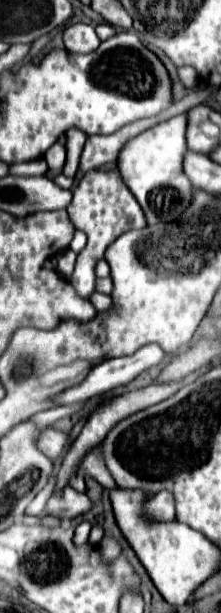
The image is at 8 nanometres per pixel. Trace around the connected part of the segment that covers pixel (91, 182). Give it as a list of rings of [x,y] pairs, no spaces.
[[[116,167],[110,171],[100,171],[100,169],[88,171],[84,179],[78,183],[78,187],[74,189],[72,203],[68,205],[68,215],[70,215],[70,221],[76,225],[76,229],[88,235],[86,249],[76,259],[76,267],[70,283],[82,299],[90,299],[90,295],[96,291],[96,263],[104,259],[106,249],[122,233],[132,229],[144,229],[146,219],[136,197],[126,189],[126,183],[122,181],[122,175]]]

